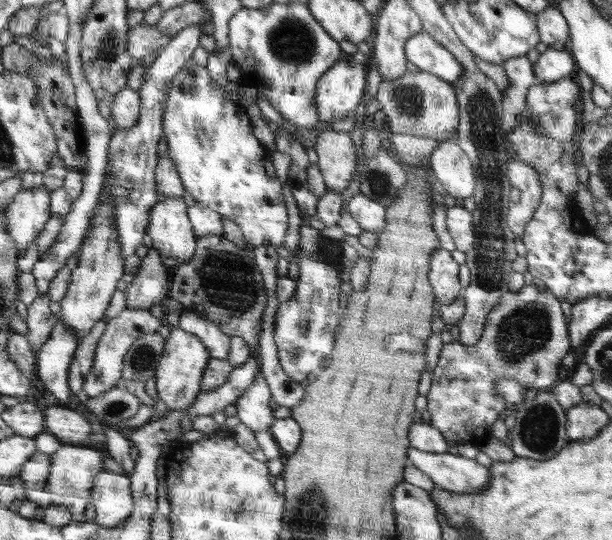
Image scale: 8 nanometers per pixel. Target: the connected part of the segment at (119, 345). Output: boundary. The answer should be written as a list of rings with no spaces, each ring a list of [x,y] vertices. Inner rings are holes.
[[[126,308],[118,316],[110,318],[107,324],[108,328],[104,330],[104,334],[97,345],[95,360],[91,368],[92,372],[89,373],[88,380],[83,387],[88,398],[99,396],[117,387],[119,379],[121,379],[124,353],[129,350],[133,342],[143,335],[156,333],[162,324],[167,324],[165,319],[157,319],[151,315],[151,311],[148,309]]]

